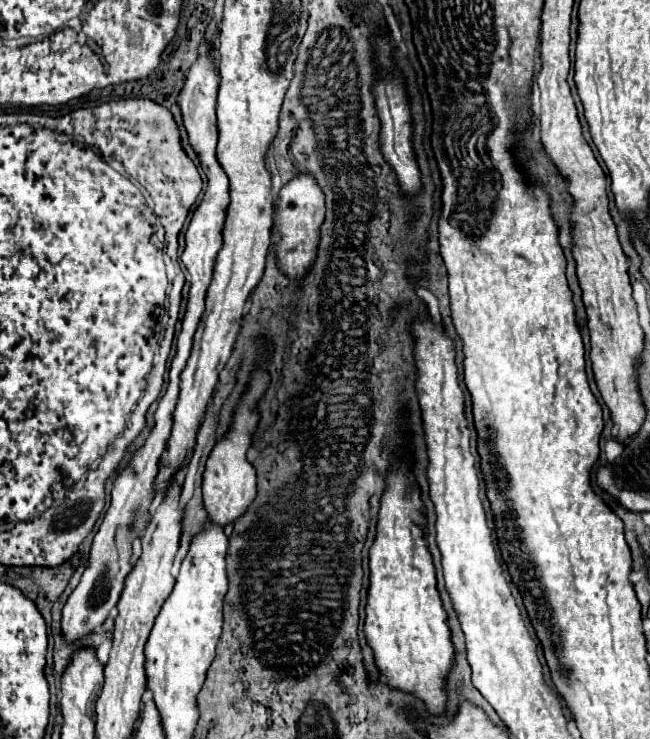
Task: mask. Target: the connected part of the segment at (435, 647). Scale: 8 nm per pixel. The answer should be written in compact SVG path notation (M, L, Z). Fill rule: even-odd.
M400 462L388 476L376 540L370 548L372 574L364 632L374 650L380 674L388 678L388 684L416 694L428 704L430 712L442 714L446 704L444 682L454 664L454 646L436 588L436 570L424 540L424 530L410 518L414 512L424 512L424 504L418 488L412 484L410 464Z

